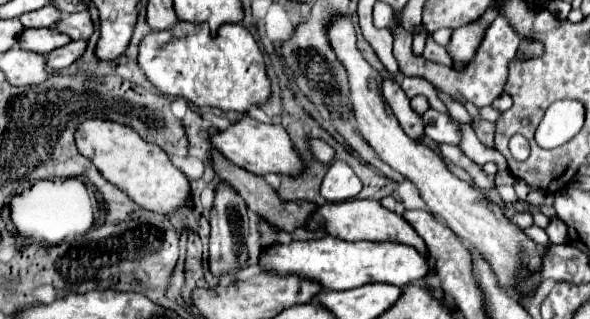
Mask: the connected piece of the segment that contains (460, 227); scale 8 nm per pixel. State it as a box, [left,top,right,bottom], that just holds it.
[329,18,541,294]

